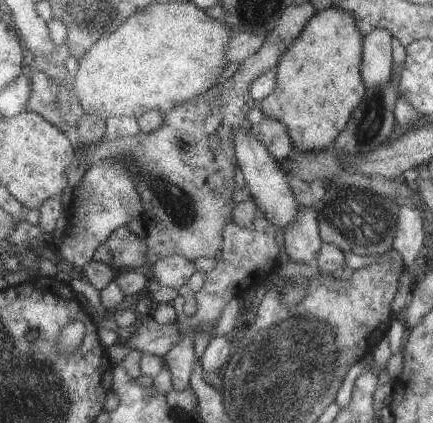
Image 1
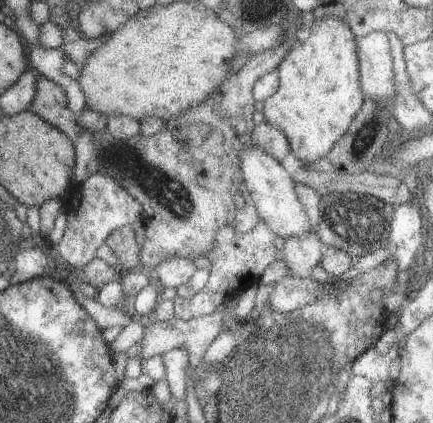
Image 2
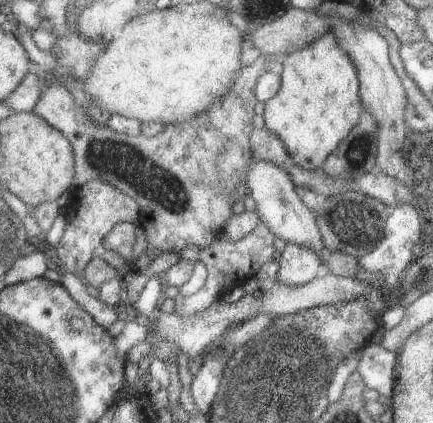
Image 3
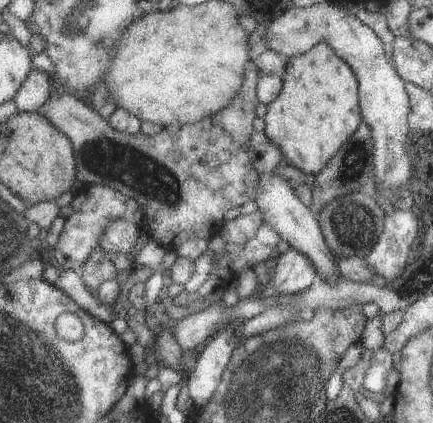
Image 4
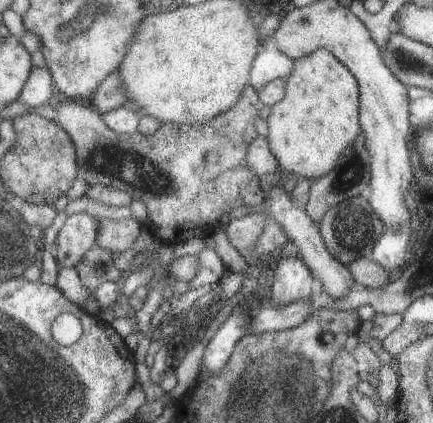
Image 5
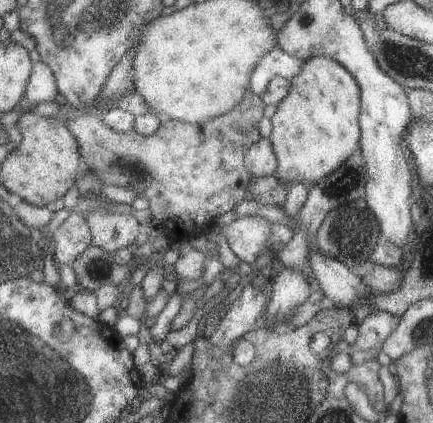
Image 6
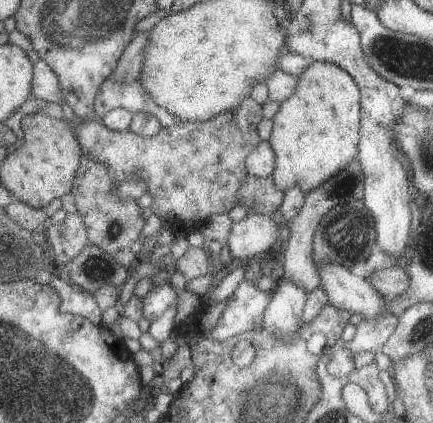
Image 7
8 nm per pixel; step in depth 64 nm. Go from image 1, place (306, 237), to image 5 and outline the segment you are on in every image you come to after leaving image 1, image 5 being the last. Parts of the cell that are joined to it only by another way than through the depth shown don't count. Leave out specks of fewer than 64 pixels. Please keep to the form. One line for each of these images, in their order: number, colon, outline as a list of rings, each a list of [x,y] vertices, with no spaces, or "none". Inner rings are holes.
2: [[[311,230],[307,236],[301,238],[285,238],[281,242],[281,248],[283,248],[283,262],[289,268],[289,276],[309,280],[309,274],[319,264],[325,246]]]
3: [[[293,242],[281,244],[277,282],[289,286],[303,286],[321,276],[321,252]]]
4: [[[287,248],[279,258],[273,260],[273,278],[269,278],[269,288],[275,294],[295,294],[309,288],[315,282],[317,270],[311,260],[295,250]]]
5: [[[279,256],[273,264],[273,280],[269,284],[269,304],[299,302],[311,292],[313,276],[299,256]]]

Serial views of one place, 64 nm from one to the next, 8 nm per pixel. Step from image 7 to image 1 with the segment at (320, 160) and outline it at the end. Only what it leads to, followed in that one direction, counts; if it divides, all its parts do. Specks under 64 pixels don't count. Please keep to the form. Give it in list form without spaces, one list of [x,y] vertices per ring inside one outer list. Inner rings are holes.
[[[325,8],[307,20],[299,36],[275,64],[275,88],[259,104],[265,118],[281,120],[297,150],[315,152],[329,148],[351,120],[355,106],[365,96],[361,80],[363,34],[347,8]]]

